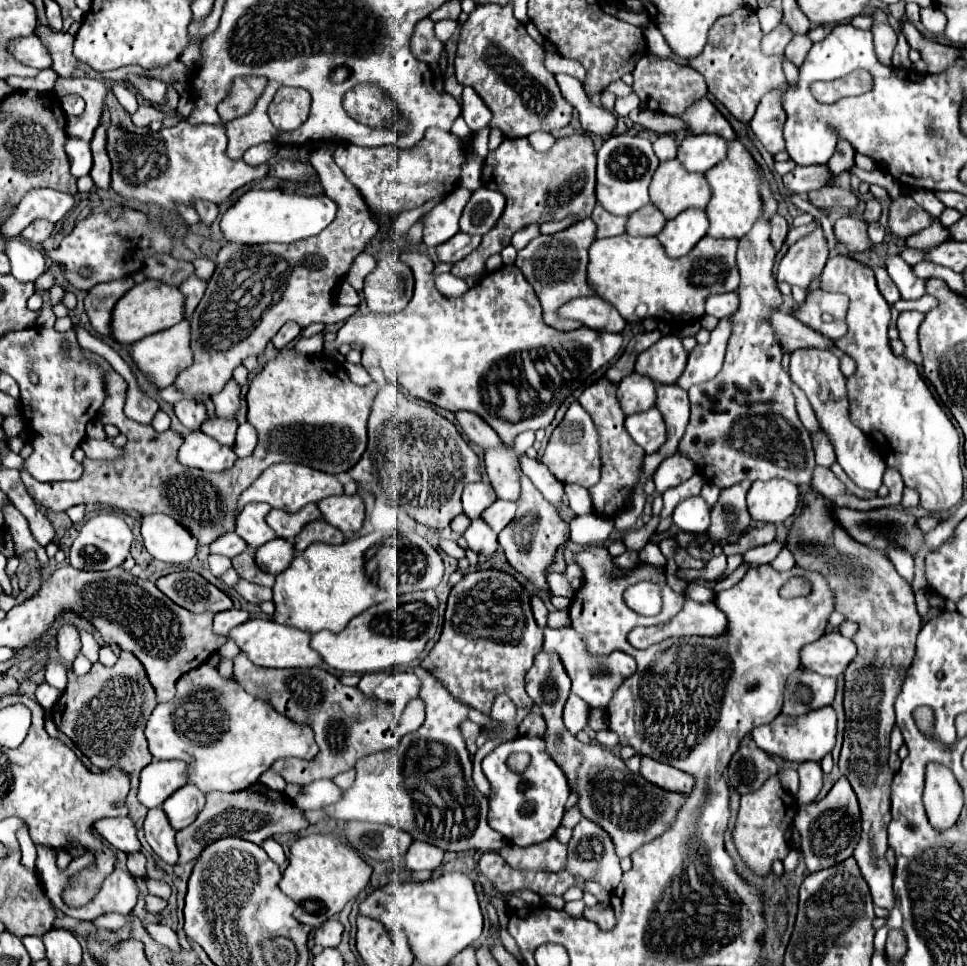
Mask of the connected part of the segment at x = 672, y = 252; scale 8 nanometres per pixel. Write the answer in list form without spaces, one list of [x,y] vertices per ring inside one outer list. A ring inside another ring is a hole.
[[[689,208],[677,218],[669,220],[665,228],[657,234],[657,240],[671,258],[681,258],[693,250],[693,246],[707,234],[709,220],[703,210]]]

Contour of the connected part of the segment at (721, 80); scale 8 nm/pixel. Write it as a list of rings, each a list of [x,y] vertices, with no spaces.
[[[743,6],[735,14],[727,14],[709,30],[707,46],[701,54],[689,60],[689,64],[705,76],[709,92],[741,122],[751,122],[755,108],[763,94],[775,86],[785,84],[783,56],[765,56],[759,48],[763,32],[759,28],[759,18],[753,8]]]

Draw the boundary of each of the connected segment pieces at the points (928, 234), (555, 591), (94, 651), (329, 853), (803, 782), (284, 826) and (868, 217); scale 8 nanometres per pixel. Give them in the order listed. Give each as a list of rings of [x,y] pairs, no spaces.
[[[935,220],[929,228],[925,228],[925,230],[917,232],[917,234],[909,236],[905,240],[905,246],[907,248],[919,248],[919,250],[931,250],[931,248],[941,246],[947,238],[949,238],[949,232],[941,226],[939,220]]]
[[[549,574],[549,588],[553,596],[565,596],[565,598],[573,598],[573,588],[569,586],[567,578],[563,578],[563,574]]]
[[[81,632],[81,652],[87,656],[87,660],[91,664],[97,662],[97,656],[99,656],[99,644],[95,642],[95,638],[89,634],[89,632]]]
[[[311,834],[299,838],[291,846],[289,866],[283,872],[279,888],[293,900],[299,902],[295,918],[301,924],[319,928],[325,920],[339,914],[343,906],[353,900],[371,878],[371,866],[347,844],[343,836],[335,834]]]
[[[801,762],[799,768],[797,768],[797,774],[799,774],[799,792],[797,792],[797,802],[801,806],[805,804],[811,804],[821,786],[823,786],[823,772],[821,772],[821,766],[819,762]]]
[[[255,782],[255,786],[249,786],[243,792],[233,792],[233,794],[223,794],[223,792],[209,792],[207,794],[207,804],[199,818],[177,832],[177,848],[179,848],[179,862],[185,864],[195,858],[215,840],[227,838],[227,836],[237,836],[245,838],[253,844],[263,844],[263,840],[275,836],[275,834],[287,834],[287,832],[299,832],[307,828],[309,822],[305,820],[303,812],[283,794],[277,790],[271,790],[263,786],[261,782]]]
[[[869,200],[869,202],[867,202],[867,208],[865,208],[865,212],[863,212],[863,216],[867,224],[877,222],[879,216],[881,216],[881,206],[879,206],[879,202],[877,202],[877,200]]]

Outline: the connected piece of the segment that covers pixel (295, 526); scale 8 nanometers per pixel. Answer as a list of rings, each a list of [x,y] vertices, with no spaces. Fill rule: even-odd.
[[[307,504],[305,508],[301,508],[295,514],[289,514],[289,512],[283,512],[283,510],[271,510],[267,514],[267,524],[275,530],[275,534],[279,538],[293,540],[305,524],[309,524],[311,520],[317,520],[317,518],[321,518],[319,508],[315,504]]]

